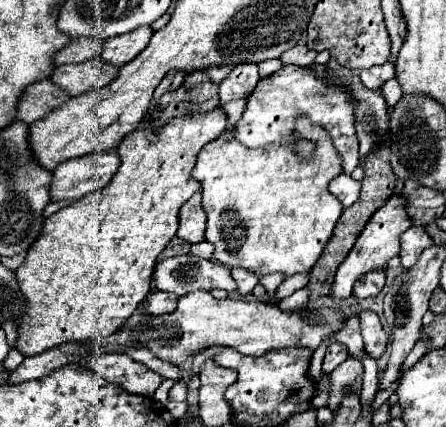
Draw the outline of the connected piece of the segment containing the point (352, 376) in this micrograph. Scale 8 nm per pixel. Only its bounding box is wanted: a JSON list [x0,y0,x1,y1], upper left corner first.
[329,357,363,409]

